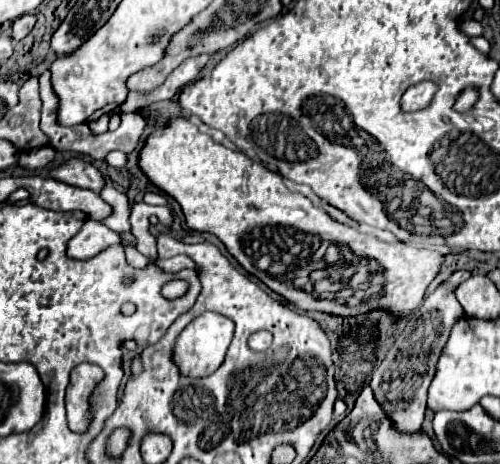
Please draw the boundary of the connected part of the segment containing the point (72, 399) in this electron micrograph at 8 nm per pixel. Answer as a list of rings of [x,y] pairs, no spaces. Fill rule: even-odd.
[[[80,364],[70,374],[66,390],[68,424],[74,432],[86,432],[90,426],[90,396],[96,386],[104,380],[104,370],[92,364]]]

